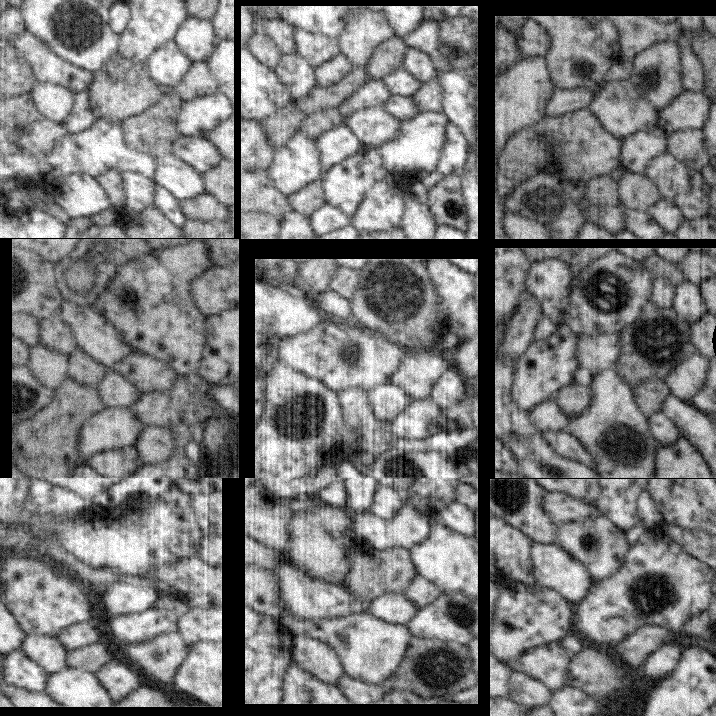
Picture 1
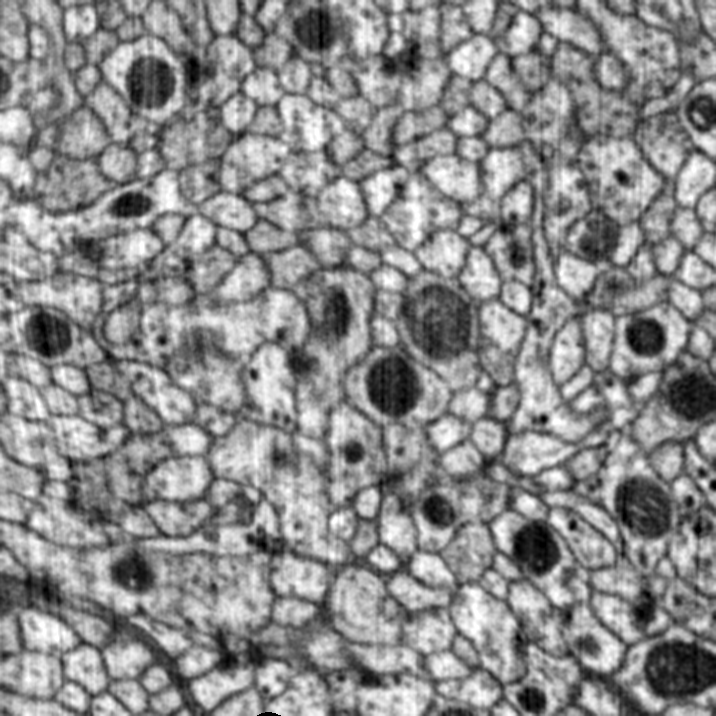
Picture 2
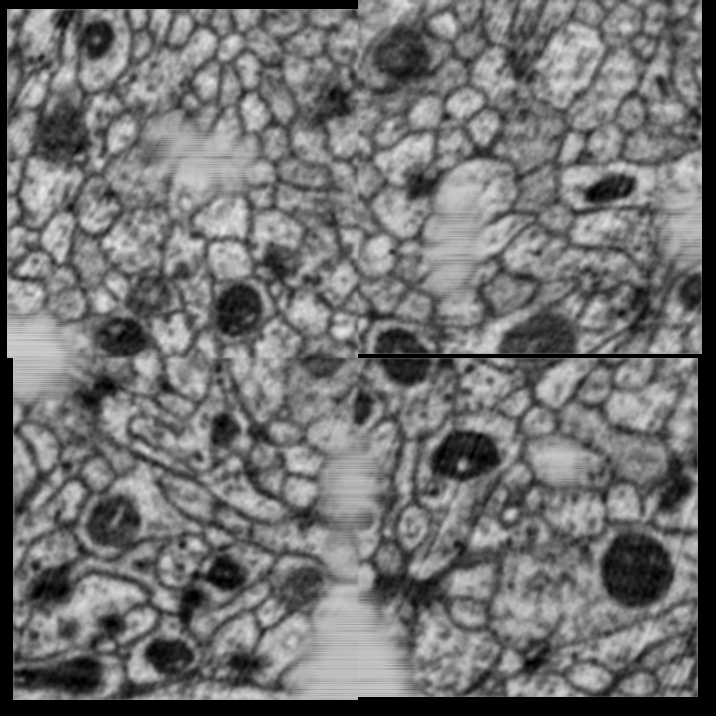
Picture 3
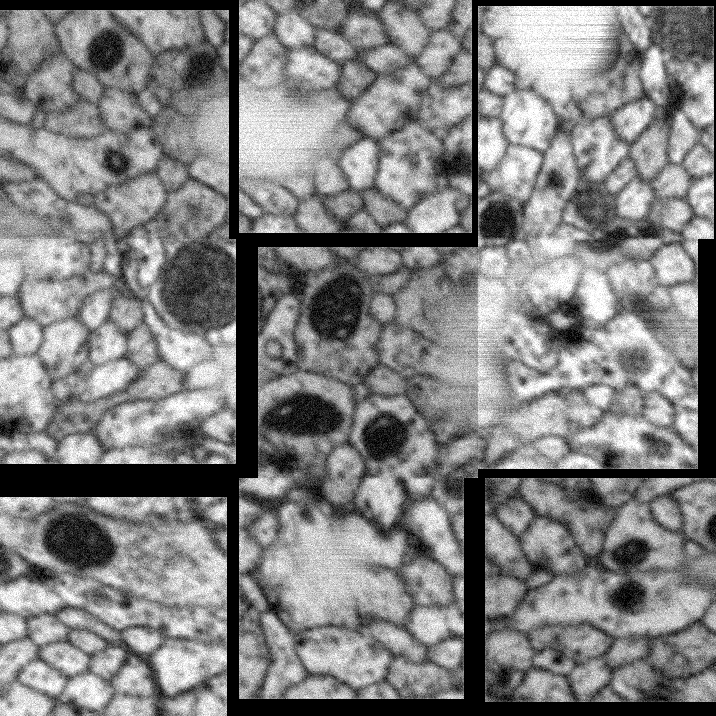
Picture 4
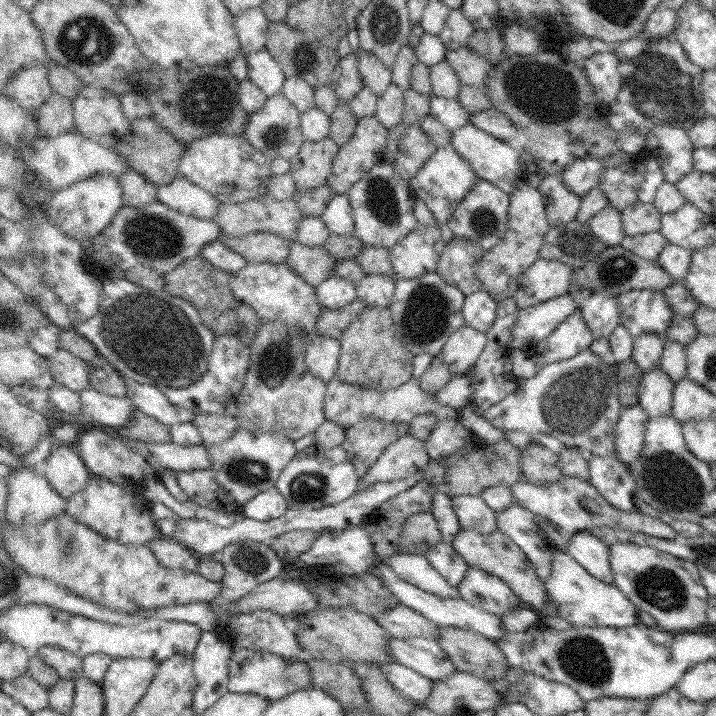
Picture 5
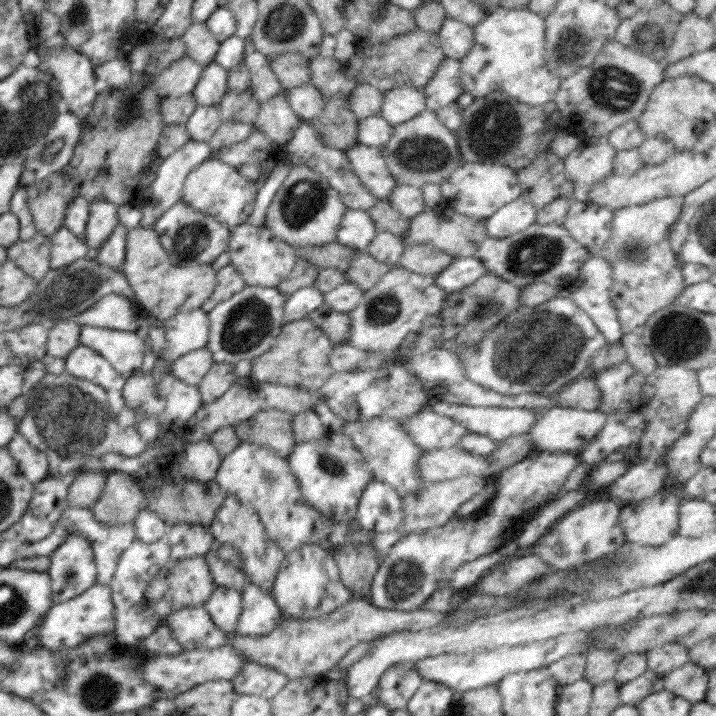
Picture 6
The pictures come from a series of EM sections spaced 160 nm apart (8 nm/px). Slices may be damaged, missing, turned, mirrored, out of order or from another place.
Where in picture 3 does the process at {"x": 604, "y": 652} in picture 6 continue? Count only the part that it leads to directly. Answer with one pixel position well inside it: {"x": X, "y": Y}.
{"x": 678, "y": 647}

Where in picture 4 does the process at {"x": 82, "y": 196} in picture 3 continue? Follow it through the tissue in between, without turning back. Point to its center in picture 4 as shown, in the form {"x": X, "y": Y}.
{"x": 630, "y": 121}

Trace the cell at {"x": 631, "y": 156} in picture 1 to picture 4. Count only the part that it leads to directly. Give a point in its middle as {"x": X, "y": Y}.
{"x": 683, "y": 137}

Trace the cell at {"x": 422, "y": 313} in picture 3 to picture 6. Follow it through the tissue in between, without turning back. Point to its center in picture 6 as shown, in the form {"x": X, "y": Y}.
{"x": 366, "y": 272}

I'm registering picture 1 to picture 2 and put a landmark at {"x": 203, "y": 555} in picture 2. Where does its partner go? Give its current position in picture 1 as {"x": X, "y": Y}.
{"x": 125, "y": 499}

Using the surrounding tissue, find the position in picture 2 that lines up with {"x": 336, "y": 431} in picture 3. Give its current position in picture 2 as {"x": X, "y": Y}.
{"x": 437, "y": 406}

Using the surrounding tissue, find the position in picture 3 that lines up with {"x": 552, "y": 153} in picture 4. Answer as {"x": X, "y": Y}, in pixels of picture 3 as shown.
{"x": 184, "y": 247}

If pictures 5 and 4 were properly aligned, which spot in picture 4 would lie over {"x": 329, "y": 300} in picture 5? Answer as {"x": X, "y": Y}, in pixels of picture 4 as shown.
{"x": 379, "y": 268}

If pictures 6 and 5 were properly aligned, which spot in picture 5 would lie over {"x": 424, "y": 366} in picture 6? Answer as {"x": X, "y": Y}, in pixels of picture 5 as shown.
{"x": 250, "y": 368}

